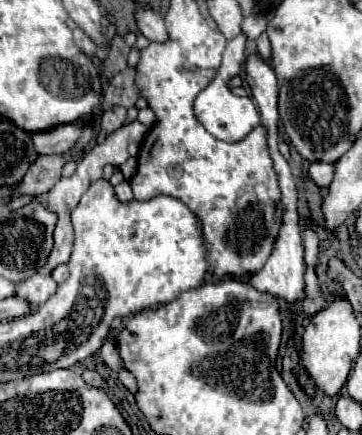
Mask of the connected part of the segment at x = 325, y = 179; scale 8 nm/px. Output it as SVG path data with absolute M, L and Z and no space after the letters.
M315 162L309 166L309 178L321 186L321 188L327 188L333 180L333 170L335 166L333 164L323 164L323 162Z

